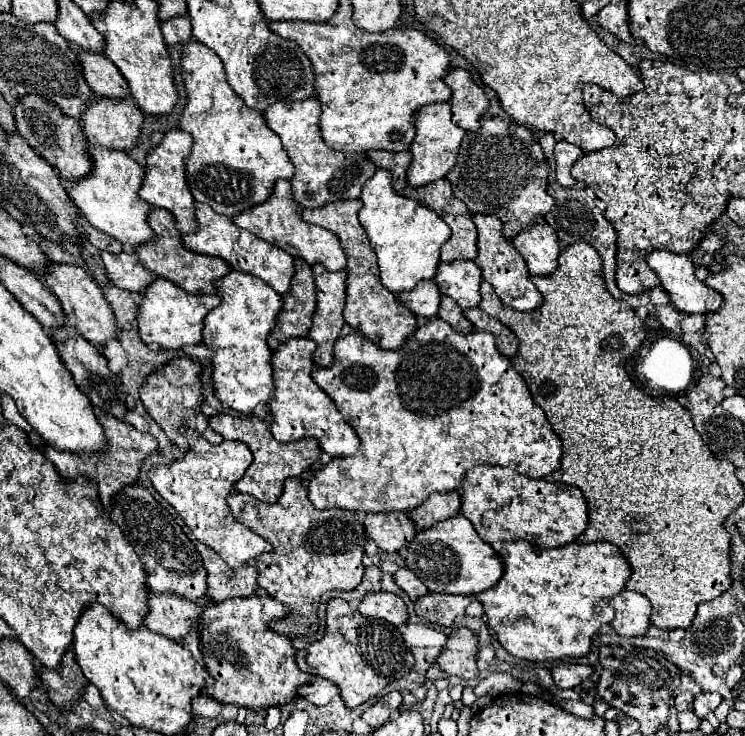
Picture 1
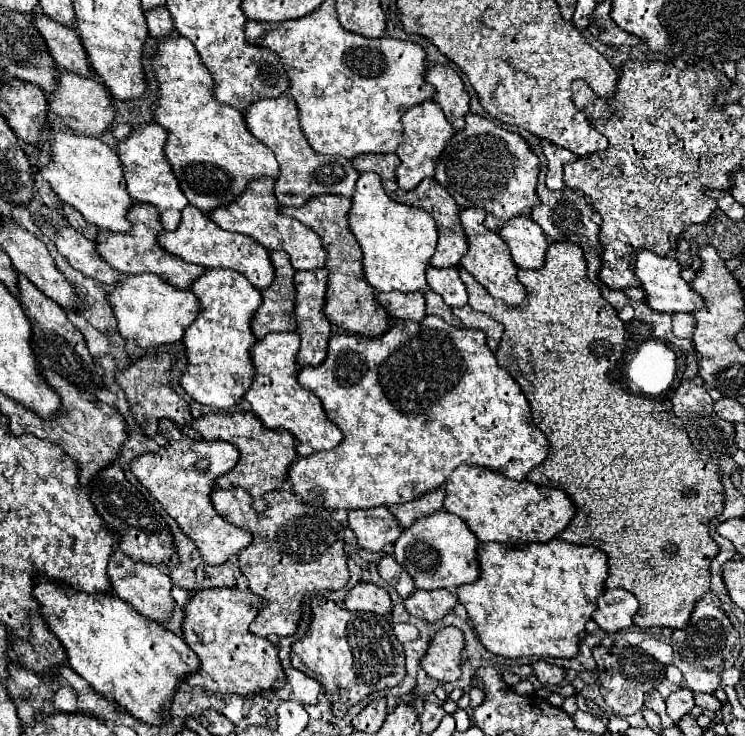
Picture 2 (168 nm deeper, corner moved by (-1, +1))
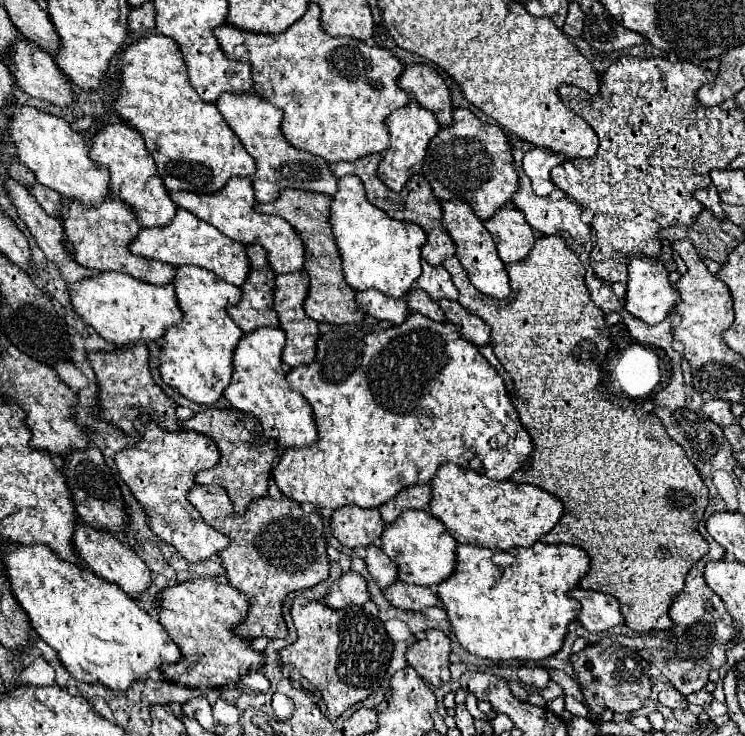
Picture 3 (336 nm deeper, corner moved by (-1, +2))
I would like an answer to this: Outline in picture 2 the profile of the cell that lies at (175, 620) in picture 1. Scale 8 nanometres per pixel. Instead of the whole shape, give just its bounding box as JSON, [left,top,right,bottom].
[107,549,175,623]

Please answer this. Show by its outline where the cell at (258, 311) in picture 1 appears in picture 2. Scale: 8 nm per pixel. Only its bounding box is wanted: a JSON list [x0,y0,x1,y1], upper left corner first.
[181,269,261,409]

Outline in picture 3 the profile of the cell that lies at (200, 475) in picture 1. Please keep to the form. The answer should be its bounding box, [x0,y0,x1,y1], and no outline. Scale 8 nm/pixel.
[115,418,229,562]

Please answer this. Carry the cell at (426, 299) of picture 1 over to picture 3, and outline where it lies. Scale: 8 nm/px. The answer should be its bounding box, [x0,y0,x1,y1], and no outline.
[355,290,409,324]

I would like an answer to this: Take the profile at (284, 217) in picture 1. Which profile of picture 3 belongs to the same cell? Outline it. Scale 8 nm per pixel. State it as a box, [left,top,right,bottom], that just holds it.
[169,178,305,274]

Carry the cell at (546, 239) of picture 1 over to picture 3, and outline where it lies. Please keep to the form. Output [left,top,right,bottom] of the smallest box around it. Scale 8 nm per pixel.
[483,204,535,264]

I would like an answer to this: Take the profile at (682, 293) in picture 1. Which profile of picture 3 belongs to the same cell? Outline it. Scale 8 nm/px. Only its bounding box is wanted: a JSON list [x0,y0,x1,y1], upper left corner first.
[623,254,677,324]

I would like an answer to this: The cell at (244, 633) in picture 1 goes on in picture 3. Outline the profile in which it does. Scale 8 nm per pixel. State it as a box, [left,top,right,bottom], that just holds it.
[159,578,263,688]

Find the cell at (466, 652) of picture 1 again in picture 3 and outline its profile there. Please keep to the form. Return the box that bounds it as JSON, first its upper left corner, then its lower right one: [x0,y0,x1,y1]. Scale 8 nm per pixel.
[407,630,449,686]

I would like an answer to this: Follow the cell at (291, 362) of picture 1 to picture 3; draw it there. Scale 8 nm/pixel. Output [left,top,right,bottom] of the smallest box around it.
[223,328,317,446]

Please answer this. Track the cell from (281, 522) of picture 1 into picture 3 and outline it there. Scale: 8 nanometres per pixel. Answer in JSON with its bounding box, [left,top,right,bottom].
[189,484,329,638]

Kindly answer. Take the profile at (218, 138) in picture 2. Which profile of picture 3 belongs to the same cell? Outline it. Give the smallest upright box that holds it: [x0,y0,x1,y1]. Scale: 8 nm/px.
[111,32,255,194]

